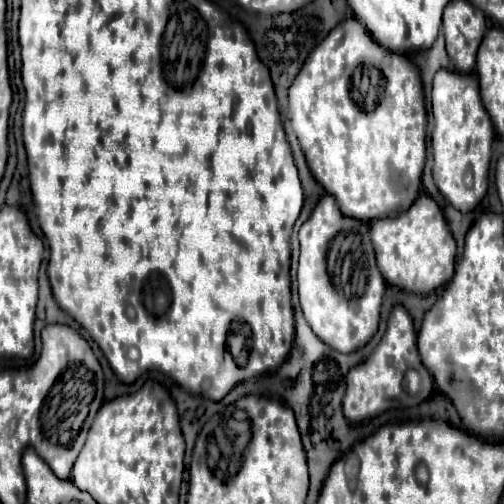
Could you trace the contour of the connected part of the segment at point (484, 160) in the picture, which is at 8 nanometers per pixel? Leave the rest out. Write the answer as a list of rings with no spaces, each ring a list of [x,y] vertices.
[[[439,68],[439,72],[433,78],[433,116],[435,116],[435,128],[433,128],[433,178],[439,188],[439,192],[461,212],[473,210],[479,200],[487,192],[487,172],[491,162],[491,144],[493,144],[493,122],[487,116],[487,110],[483,108],[481,96],[479,96],[479,80],[475,74],[463,76],[461,72]]]

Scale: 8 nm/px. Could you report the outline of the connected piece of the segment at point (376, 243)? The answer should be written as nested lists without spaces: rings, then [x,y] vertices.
[[[421,192],[407,212],[387,216],[387,220],[371,220],[369,226],[379,270],[389,284],[407,292],[427,294],[451,280],[455,268],[455,238],[441,208],[429,194]]]

